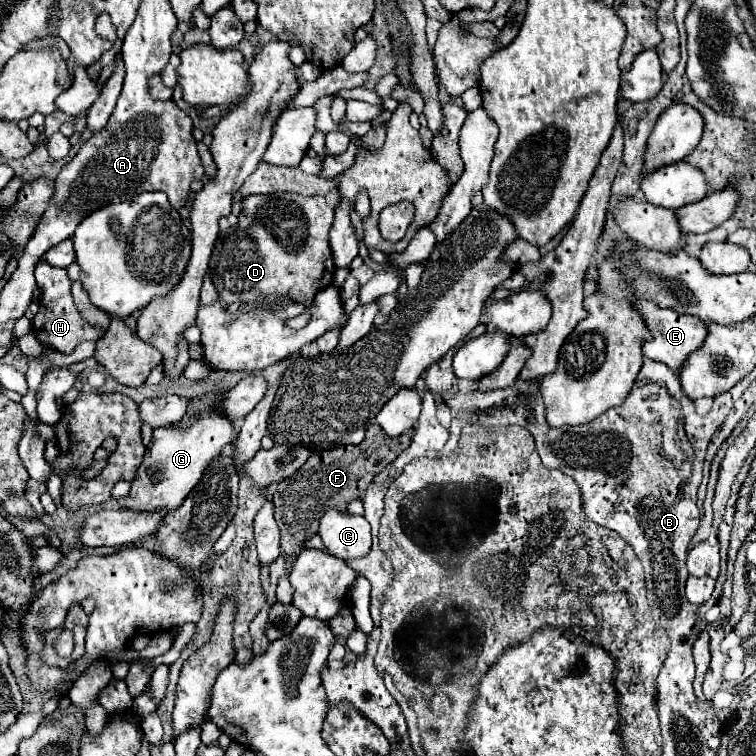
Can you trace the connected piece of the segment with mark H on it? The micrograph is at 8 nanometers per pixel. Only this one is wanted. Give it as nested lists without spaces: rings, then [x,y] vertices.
[[[41,260],[37,266],[35,278],[37,278],[37,286],[41,288],[41,298],[39,298],[39,314],[33,320],[33,332],[41,344],[55,348],[61,354],[71,354],[83,340],[97,342],[103,336],[103,330],[89,324],[79,314],[71,296],[71,280],[65,268],[55,268],[55,266],[45,264],[45,260]]]

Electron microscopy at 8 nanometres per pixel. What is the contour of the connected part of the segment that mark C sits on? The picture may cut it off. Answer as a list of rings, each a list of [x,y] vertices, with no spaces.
[[[331,508],[323,514],[319,536],[329,554],[349,560],[359,558],[369,552],[371,546],[371,526],[363,516],[341,512]]]

